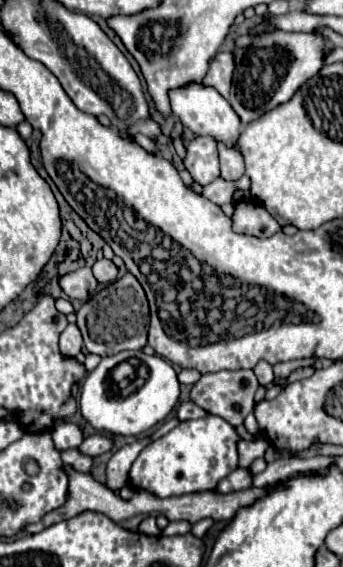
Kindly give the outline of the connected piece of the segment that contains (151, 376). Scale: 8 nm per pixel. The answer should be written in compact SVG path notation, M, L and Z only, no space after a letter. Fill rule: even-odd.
M126 350L126 352L118 352L114 356L102 358L102 362L92 372L88 372L88 376L82 382L82 390L80 390L80 412L90 422L90 426L96 428L98 432L112 434L112 436L118 436L118 434L120 436L136 436L136 434L148 432L152 426L162 422L172 412L178 398L180 398L180 382L176 378L176 372L170 362L166 362L158 354L147 355L142 350L140 352ZM130 358L138 360L138 376L136 378L140 378L140 382L134 384L134 392L128 394L126 398L112 396L108 392L110 370L116 364L130 360Z

